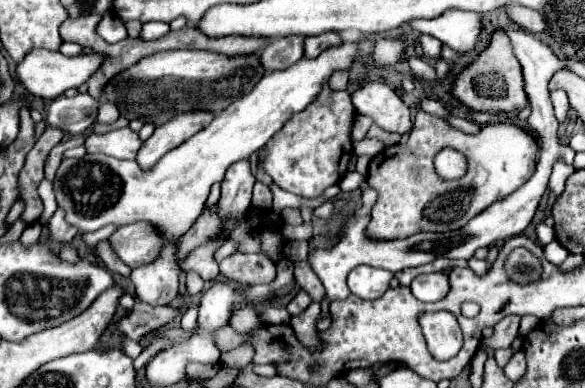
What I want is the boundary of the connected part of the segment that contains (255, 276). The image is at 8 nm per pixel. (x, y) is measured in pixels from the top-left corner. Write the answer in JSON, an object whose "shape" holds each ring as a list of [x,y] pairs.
{"shape":[[[236,252],[220,262],[220,274],[242,286],[270,284],[276,278],[276,264],[264,254]]]}

